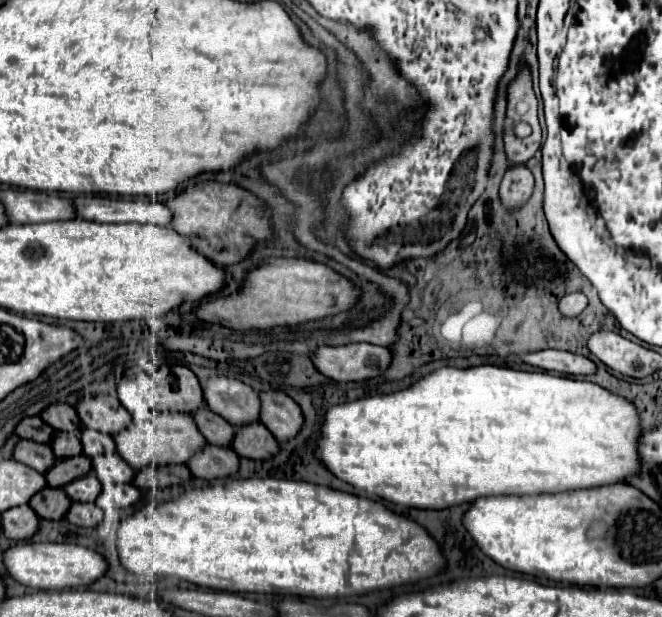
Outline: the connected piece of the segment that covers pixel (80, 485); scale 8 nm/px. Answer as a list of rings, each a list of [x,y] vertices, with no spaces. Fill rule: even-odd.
[[[88,474],[88,476],[82,476],[82,478],[66,484],[64,492],[66,492],[66,496],[70,496],[70,500],[94,502],[96,496],[100,494],[100,482],[94,474]]]

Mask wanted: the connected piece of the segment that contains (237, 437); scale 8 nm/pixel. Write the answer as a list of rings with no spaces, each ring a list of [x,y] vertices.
[[[252,422],[246,426],[240,426],[232,438],[230,448],[244,456],[244,458],[254,458],[254,460],[264,460],[272,456],[278,450],[276,438],[268,432],[268,428],[260,422]]]

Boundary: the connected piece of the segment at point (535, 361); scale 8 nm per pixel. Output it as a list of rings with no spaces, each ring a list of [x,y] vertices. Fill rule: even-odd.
[[[538,350],[538,352],[528,352],[520,356],[522,362],[550,370],[550,372],[560,372],[560,374],[592,374],[596,370],[594,362],[588,360],[586,356],[578,356],[572,352],[562,352],[562,350]]]

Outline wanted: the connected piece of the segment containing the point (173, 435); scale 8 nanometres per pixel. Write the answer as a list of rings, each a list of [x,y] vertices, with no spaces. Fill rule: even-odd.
[[[152,410],[148,418],[132,418],[132,422],[122,430],[112,434],[118,454],[132,466],[132,468],[144,468],[152,464],[156,456],[156,464],[186,464],[194,452],[204,448],[206,440],[198,432],[194,420],[186,412],[156,412]]]

